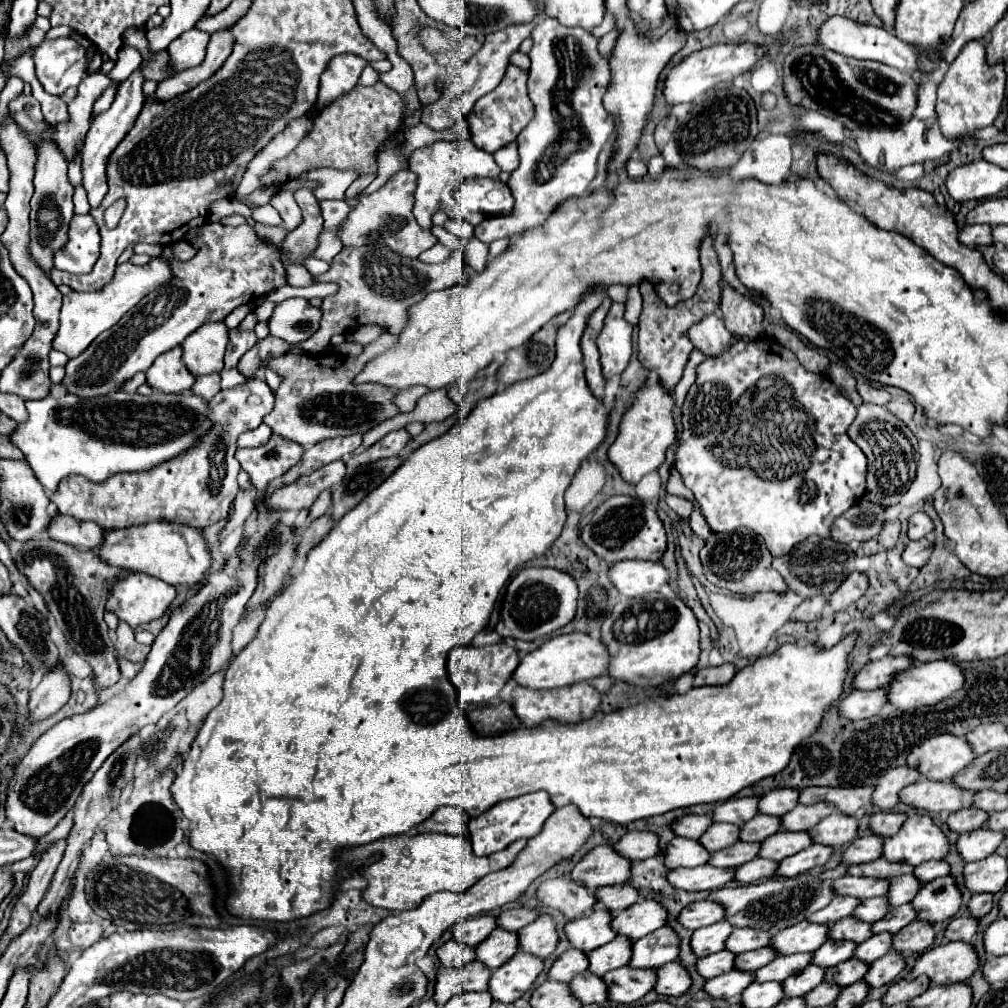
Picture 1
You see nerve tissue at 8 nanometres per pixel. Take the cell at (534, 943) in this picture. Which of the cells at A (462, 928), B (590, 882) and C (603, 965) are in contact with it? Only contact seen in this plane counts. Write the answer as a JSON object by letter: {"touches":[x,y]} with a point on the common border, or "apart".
{"A":"apart","B":"apart","C":"apart"}

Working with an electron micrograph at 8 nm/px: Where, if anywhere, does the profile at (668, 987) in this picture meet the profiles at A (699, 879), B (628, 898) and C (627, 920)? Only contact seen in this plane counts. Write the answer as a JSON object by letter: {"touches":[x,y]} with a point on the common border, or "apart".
{"A":"apart","B":"apart","C":"apart"}

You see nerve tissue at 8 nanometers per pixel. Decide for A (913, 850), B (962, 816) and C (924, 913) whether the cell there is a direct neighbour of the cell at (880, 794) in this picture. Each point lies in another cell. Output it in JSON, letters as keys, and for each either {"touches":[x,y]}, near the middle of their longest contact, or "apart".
{"A":"apart","B":"apart","C":"apart"}

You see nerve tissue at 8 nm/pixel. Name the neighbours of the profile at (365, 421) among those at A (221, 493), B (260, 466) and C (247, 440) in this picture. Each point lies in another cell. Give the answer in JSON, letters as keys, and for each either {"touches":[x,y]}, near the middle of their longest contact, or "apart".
{"A":{"touches":[272,410]},"B":{"touches":[289,439]},"C":{"touches":[268,425]}}

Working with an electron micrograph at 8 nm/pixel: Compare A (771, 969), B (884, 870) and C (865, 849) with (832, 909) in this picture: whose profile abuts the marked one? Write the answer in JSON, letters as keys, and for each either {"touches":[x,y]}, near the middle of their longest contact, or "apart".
{"A":"apart","B":"apart","C":"apart"}

